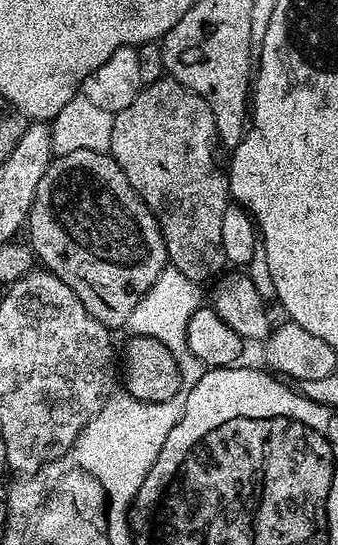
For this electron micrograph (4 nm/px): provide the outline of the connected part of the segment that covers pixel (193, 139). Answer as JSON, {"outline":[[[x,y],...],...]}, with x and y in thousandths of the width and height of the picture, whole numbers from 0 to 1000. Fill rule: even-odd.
{"outline":[[[506,139],[470,143],[456,154],[426,158],[373,198],[340,204],[331,292],[373,316],[373,330],[462,398],[506,494],[538,499],[550,514],[592,521],[612,510],[636,512],[666,494],[657,462],[657,394],[680,376],[672,317],[639,299],[645,255],[633,206],[562,161]]]}

